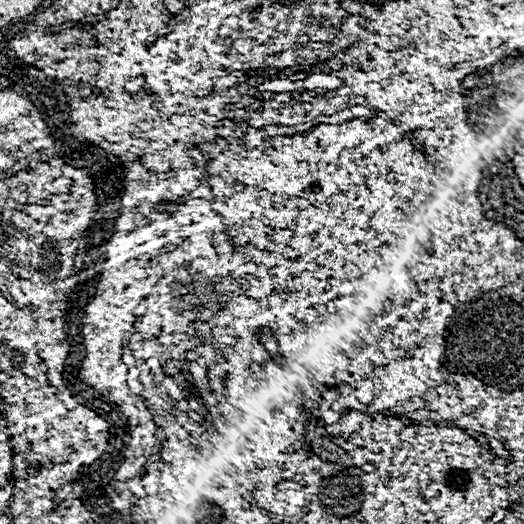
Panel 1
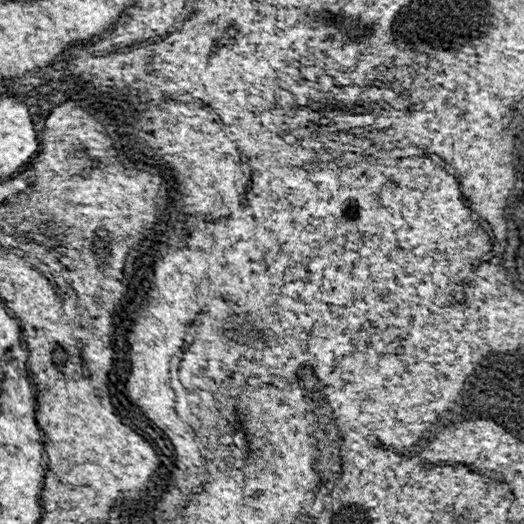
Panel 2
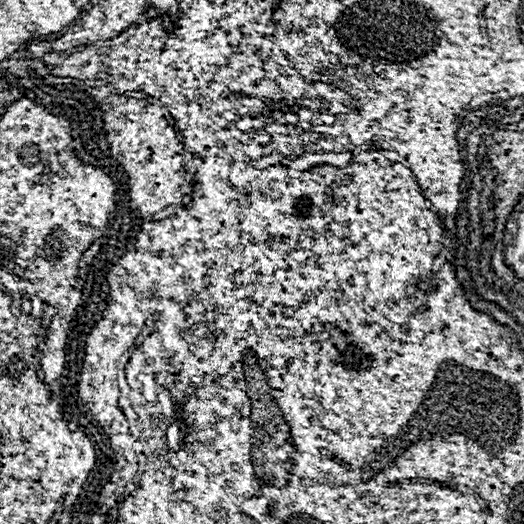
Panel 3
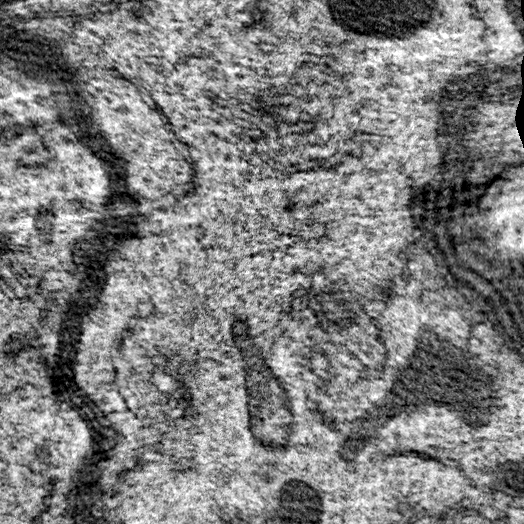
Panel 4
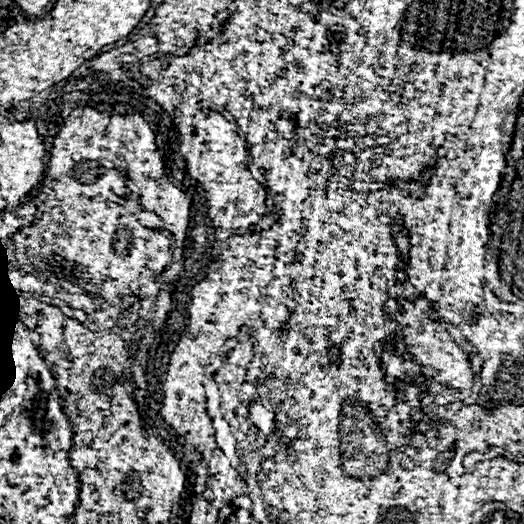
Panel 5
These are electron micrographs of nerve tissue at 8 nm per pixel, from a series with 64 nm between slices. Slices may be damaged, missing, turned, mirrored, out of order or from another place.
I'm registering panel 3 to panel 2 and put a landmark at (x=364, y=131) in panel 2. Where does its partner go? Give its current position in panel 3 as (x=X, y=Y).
(x=313, y=125)

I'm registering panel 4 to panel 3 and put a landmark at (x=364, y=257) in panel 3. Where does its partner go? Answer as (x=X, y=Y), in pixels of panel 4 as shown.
(x=344, y=236)

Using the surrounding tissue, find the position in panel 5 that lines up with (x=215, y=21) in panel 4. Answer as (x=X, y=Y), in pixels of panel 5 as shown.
(x=297, y=43)

